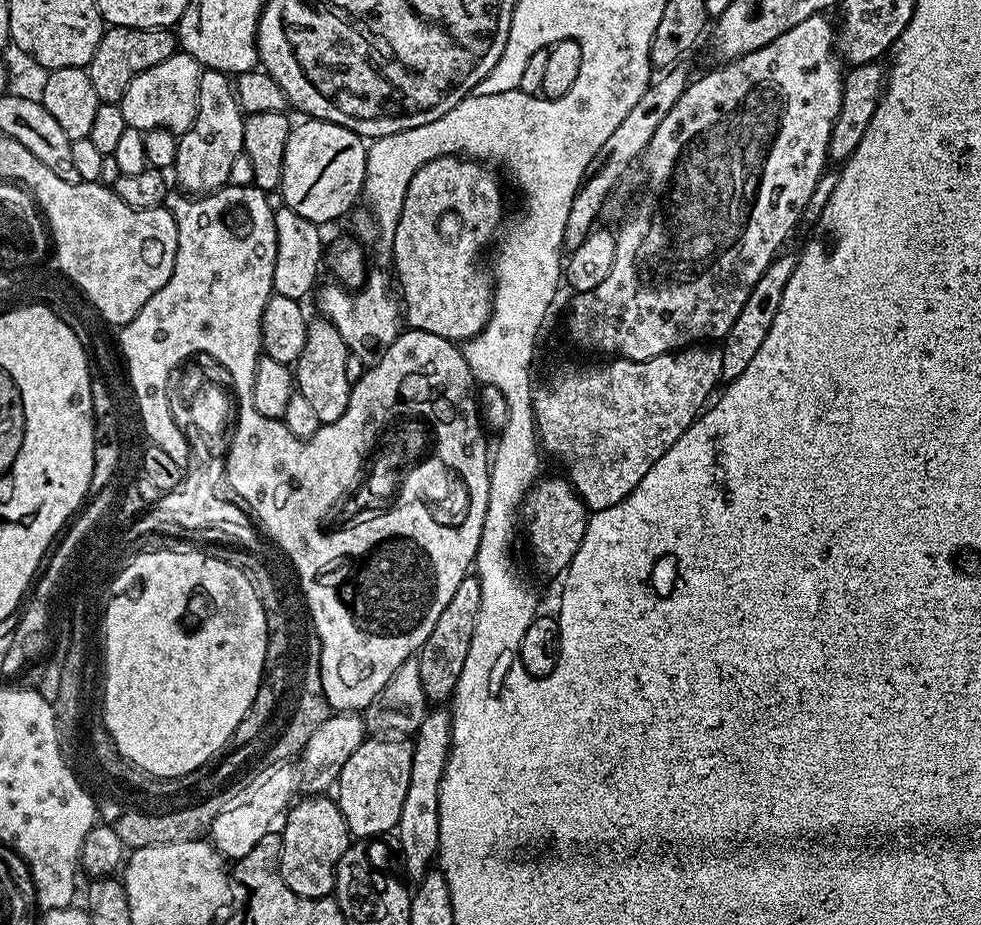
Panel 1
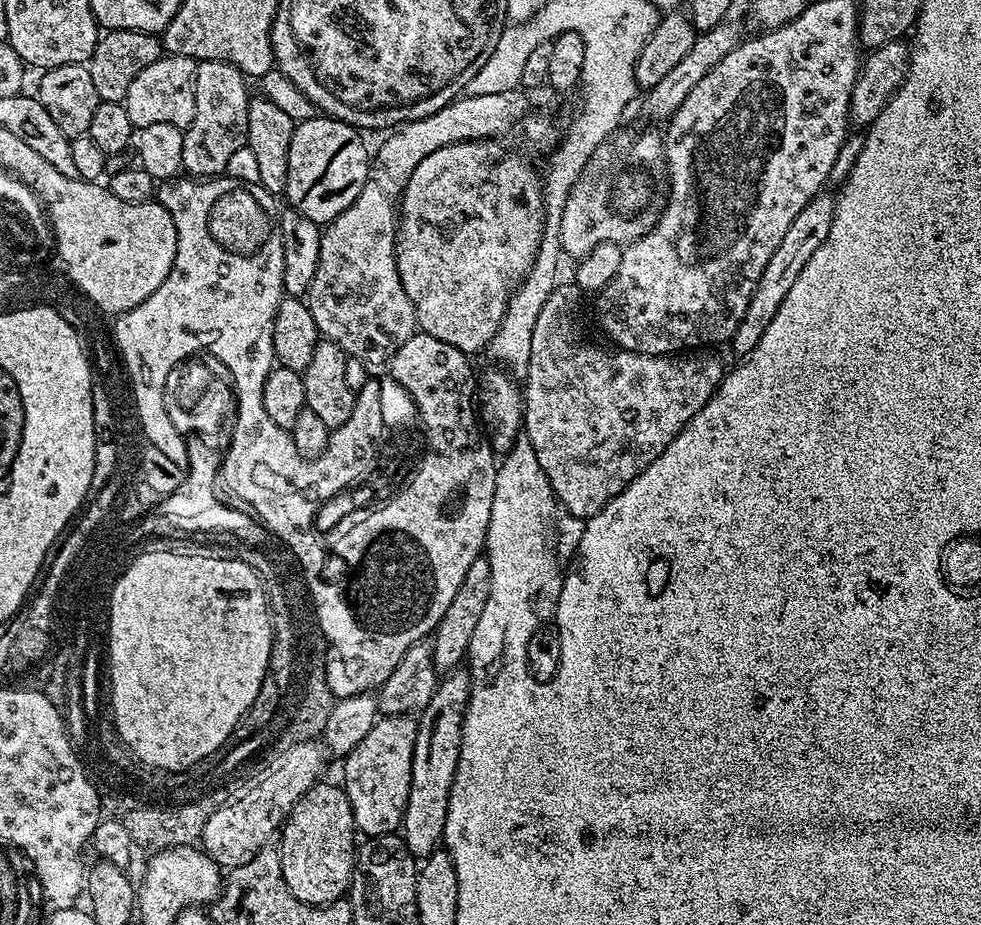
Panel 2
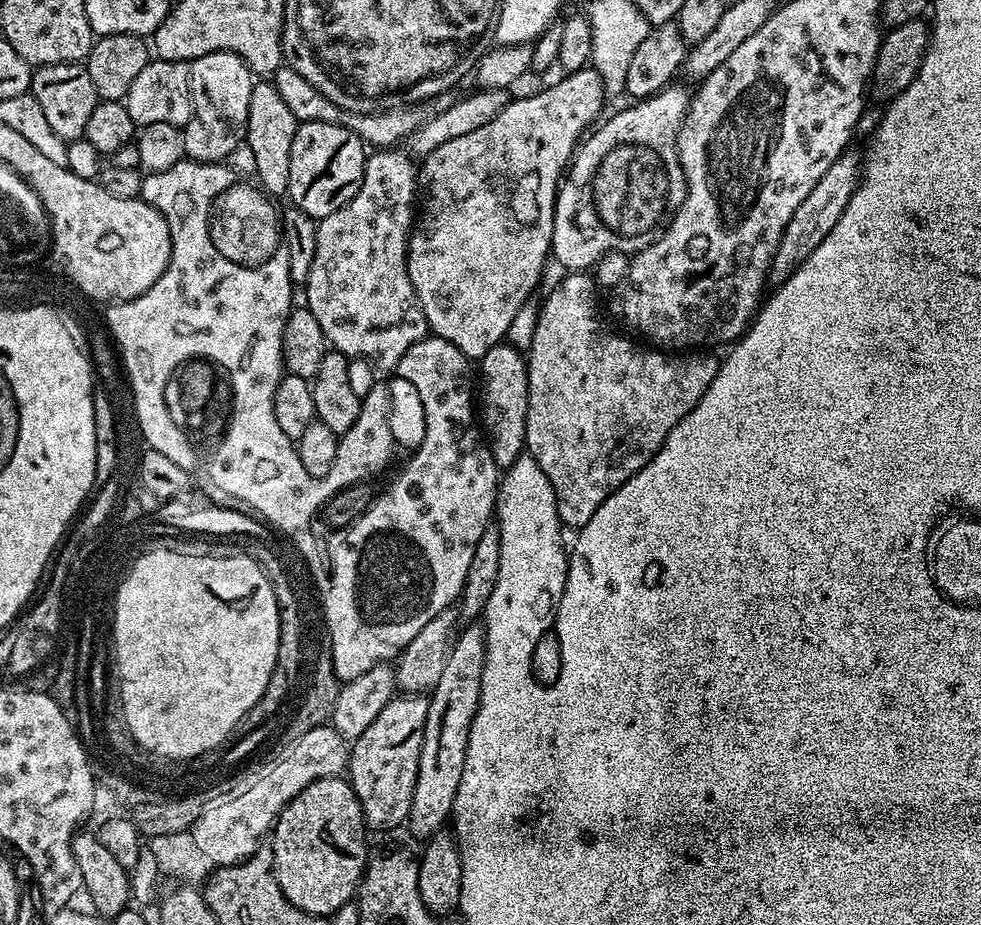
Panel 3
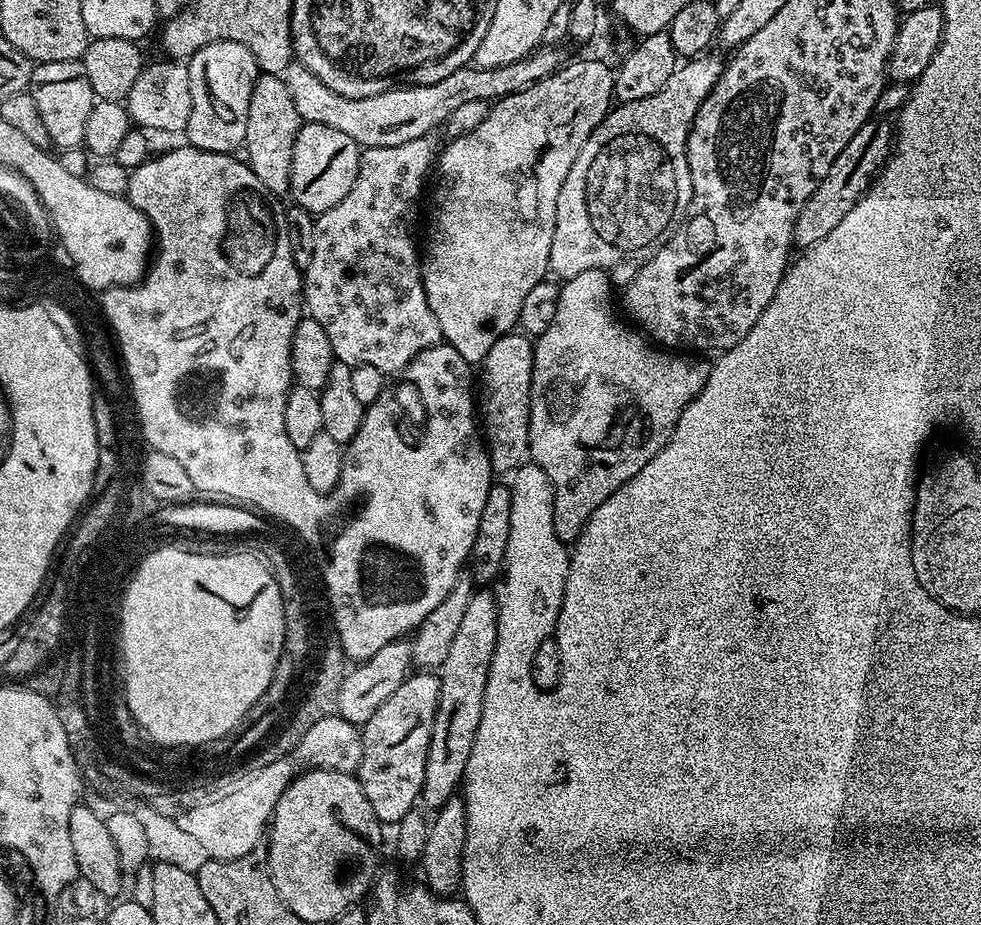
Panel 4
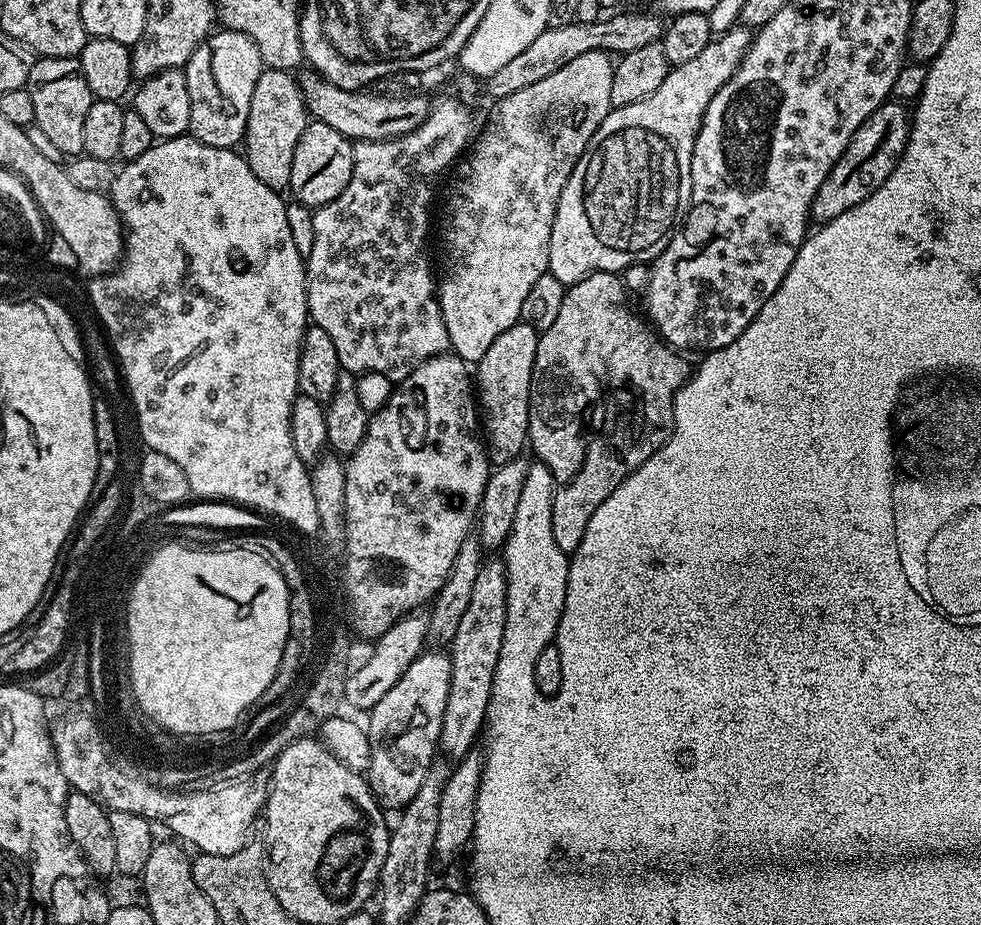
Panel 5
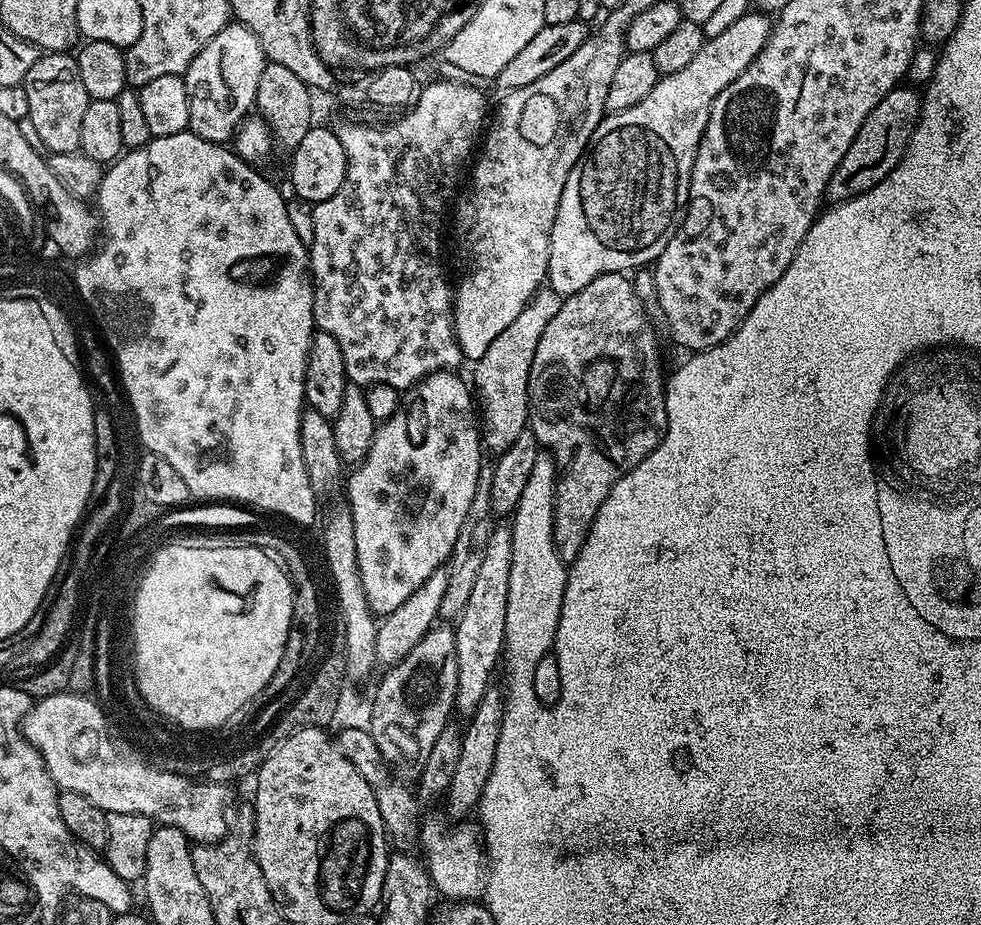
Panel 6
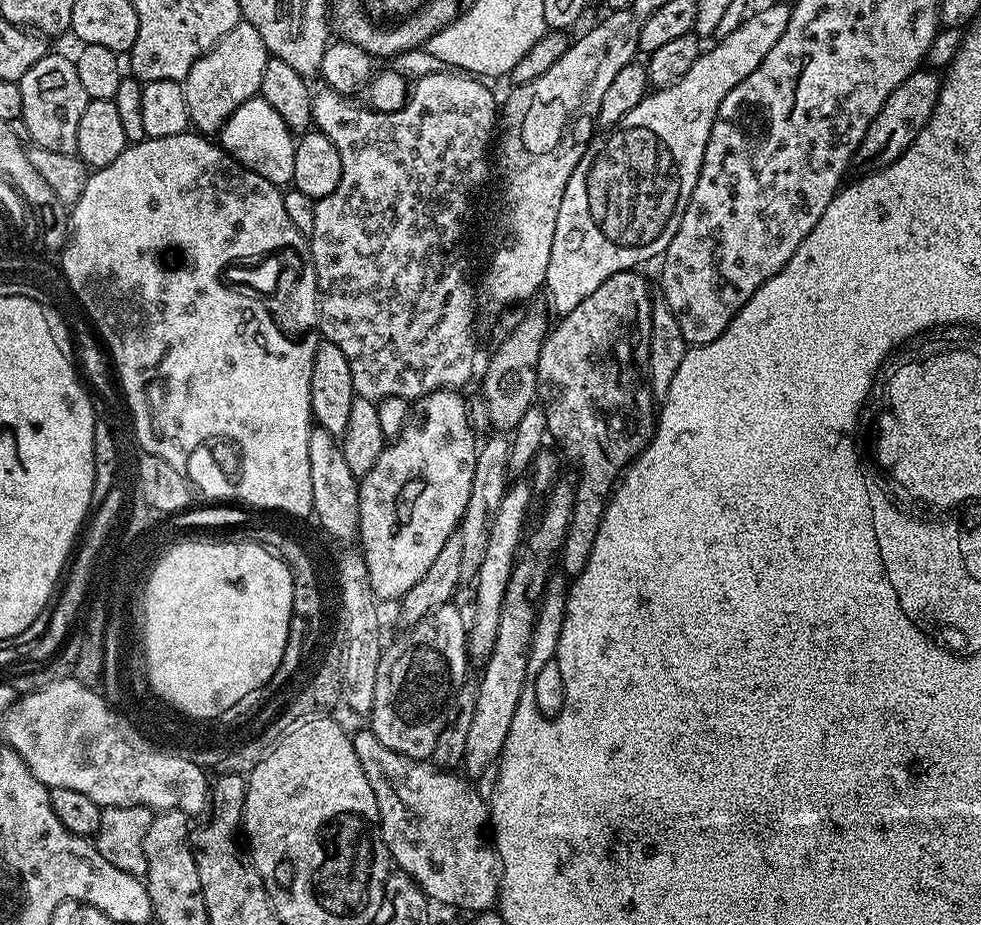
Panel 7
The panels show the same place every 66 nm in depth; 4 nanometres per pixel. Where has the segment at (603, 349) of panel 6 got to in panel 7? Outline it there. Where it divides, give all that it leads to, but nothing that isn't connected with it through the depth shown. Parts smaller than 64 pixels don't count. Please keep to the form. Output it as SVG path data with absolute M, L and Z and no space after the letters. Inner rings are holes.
M639 271L619 272L610 278L606 278L606 282L602 282L602 286L598 286L598 290L594 290L594 294L590 294L590 298L582 298L582 302L578 302L578 306L574 306L574 310L570 310L551 327L548 332L544 344L541 346L541 353L538 357L537 366L537 386L538 400L544 403L544 416L542 423L548 427L548 436L556 439L560 443L559 451L565 457L576 463L576 468L580 471L580 481L575 481L576 497L574 498L574 506L570 514L570 526L566 530L566 538L560 546L558 553L558 564L564 567L563 575L568 578L575 578L578 574L582 574L582 570L586 570L586 562L590 562L590 550L594 550L594 538L598 534L598 526L602 526L602 518L604 517L604 505L610 499L610 493L613 491L614 485L621 479L622 473L627 469L628 465L643 452L645 446L652 441L652 435L656 432L656 422L658 419L658 404L653 399L651 386L649 384L649 375L642 367L642 358L647 357L648 347L651 340L651 306L653 293L648 290L648 284L640 277Z

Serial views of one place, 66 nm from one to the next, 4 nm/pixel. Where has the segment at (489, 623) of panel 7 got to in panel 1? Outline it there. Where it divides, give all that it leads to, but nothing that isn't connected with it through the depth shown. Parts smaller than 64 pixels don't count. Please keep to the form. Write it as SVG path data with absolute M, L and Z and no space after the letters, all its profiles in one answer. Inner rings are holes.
M436 706L425 716L420 728L414 733L411 741L412 761L410 762L410 787L406 789L406 802L402 802L402 814L394 829L394 836L400 839L400 856L404 859L404 868L418 882L433 867L440 851L440 835L438 834L438 794L440 783L446 770L448 754L452 750L452 714L447 707Z

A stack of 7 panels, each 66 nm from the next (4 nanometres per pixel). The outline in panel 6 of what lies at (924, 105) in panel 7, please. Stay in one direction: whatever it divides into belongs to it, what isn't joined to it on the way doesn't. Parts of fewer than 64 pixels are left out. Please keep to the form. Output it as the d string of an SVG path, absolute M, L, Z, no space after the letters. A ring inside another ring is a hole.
M897 86L889 90L882 102L878 102L878 106L874 106L874 110L866 114L866 122L862 122L854 142L850 142L850 150L846 150L842 162L838 162L828 183L827 199L832 202L853 200L885 180L904 161L904 155L920 121L921 107L922 96L915 87Z

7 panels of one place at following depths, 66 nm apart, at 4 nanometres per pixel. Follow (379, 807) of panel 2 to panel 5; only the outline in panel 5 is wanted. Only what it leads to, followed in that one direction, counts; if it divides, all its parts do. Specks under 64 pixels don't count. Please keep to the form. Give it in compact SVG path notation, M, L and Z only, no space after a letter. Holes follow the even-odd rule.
M425 650L420 657L382 694L382 698L367 713L366 731L370 742L370 762L366 779L372 795L380 802L380 807L385 810L403 810L409 802L422 790L422 782L426 782L426 770L430 770L432 761L437 759L440 731L442 730L442 714L446 714L446 698L450 694L450 666L451 655L444 650L431 652Z

